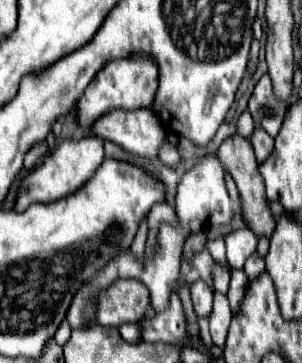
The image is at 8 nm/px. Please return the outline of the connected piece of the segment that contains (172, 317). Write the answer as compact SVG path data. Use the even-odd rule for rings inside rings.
M171 293L169 305L163 311L157 311L153 319L143 319L141 323L141 341L143 343L187 343L187 325L183 315L183 305L177 293Z

